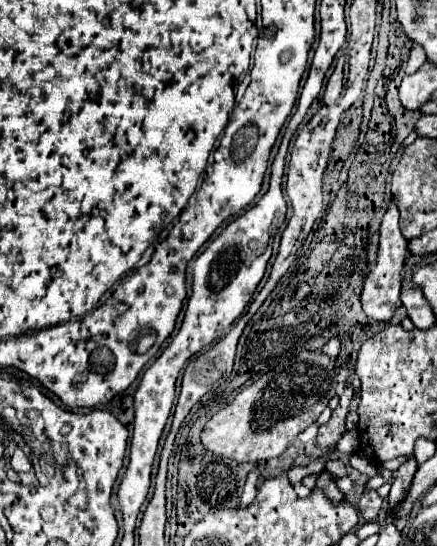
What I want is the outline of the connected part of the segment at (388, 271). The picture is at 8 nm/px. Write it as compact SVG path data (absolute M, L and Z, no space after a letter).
M391 203L381 229L379 229L379 251L377 251L377 265L369 271L369 275L363 281L363 291L361 291L361 303L363 303L363 311L367 313L367 317L375 319L375 321L389 321L395 311L401 307L401 267L405 261L405 255L409 255L409 241L401 235L399 229L399 211L397 205Z

